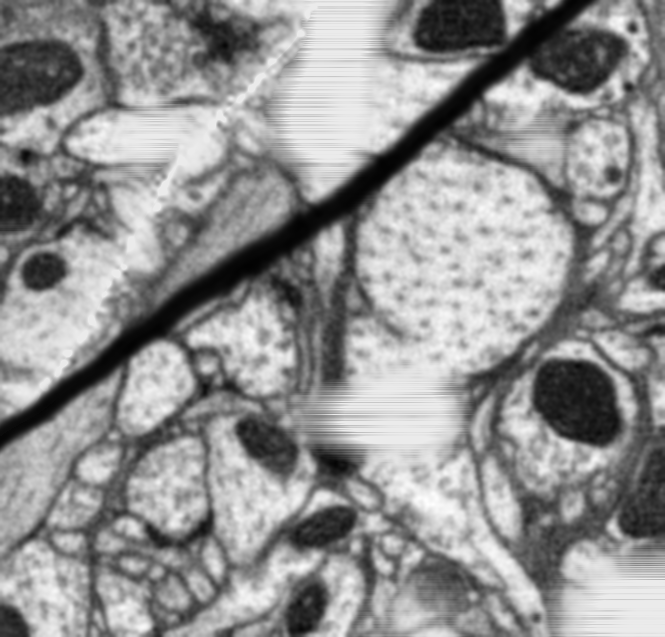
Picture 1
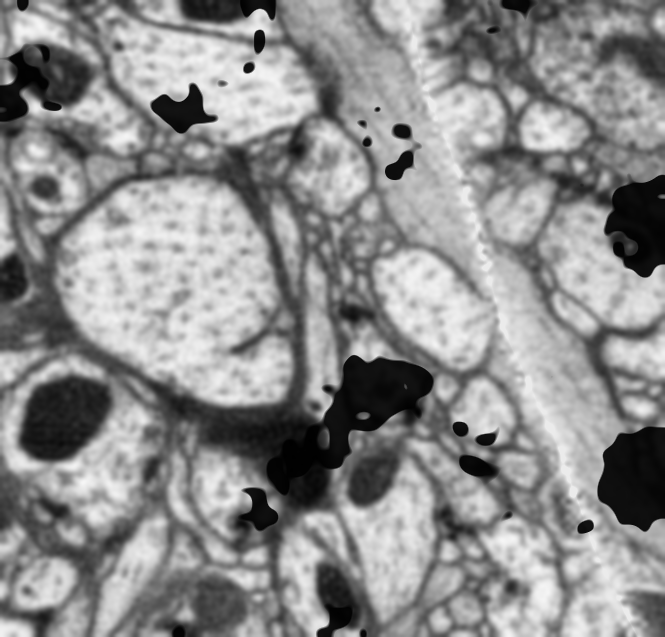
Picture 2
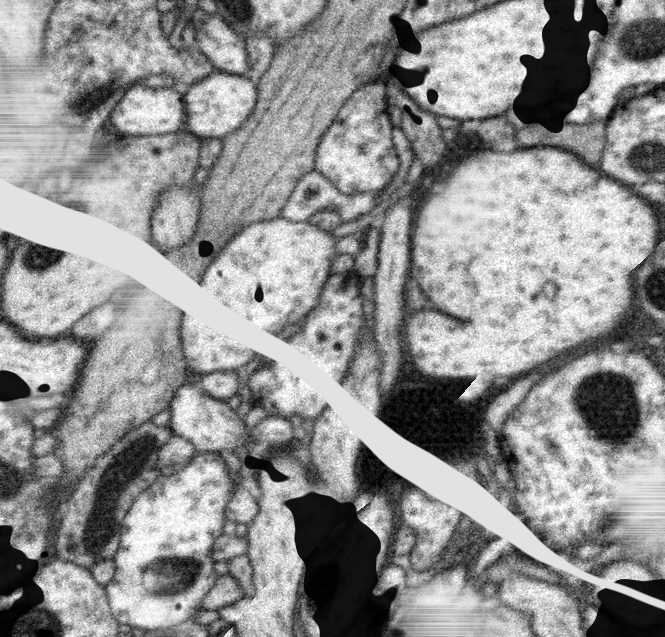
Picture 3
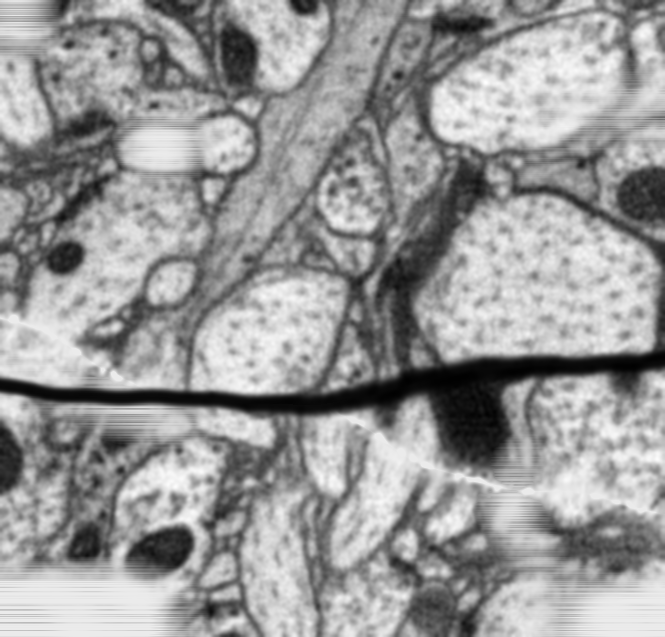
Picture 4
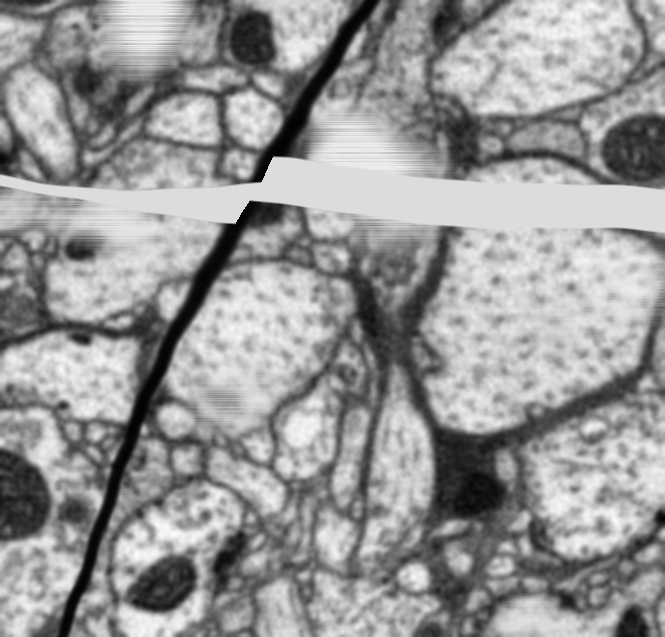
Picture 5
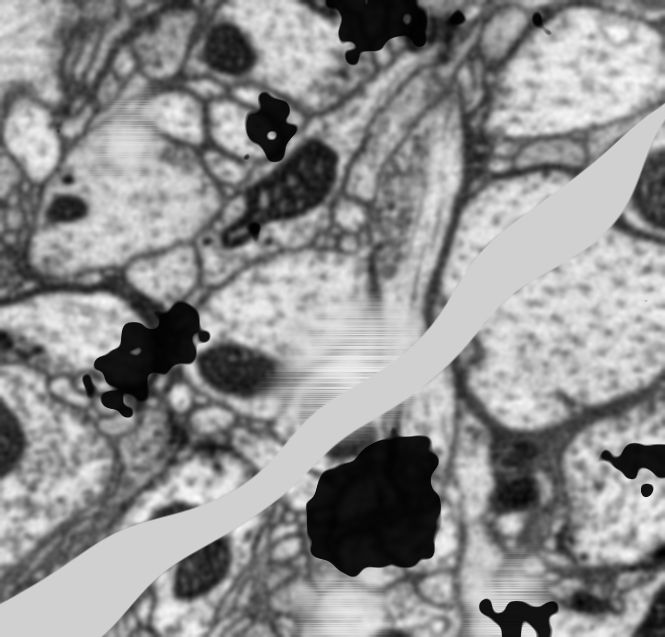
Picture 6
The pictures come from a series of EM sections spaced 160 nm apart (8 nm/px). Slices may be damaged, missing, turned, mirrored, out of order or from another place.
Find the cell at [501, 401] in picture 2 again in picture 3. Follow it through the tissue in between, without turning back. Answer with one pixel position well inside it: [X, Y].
[209, 423]

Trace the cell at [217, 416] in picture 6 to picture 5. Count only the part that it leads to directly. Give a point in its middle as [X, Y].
[188, 459]

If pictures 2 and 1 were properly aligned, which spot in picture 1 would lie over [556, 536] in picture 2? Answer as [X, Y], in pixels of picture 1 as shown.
[95, 522]

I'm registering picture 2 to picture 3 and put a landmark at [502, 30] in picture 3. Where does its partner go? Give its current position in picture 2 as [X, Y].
[182, 60]

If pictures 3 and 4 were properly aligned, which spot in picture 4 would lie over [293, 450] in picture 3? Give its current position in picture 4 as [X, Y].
[277, 423]

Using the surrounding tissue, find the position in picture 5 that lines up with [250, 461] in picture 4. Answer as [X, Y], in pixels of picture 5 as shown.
[249, 510]

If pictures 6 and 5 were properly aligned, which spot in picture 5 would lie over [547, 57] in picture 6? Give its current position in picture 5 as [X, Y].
[539, 32]

